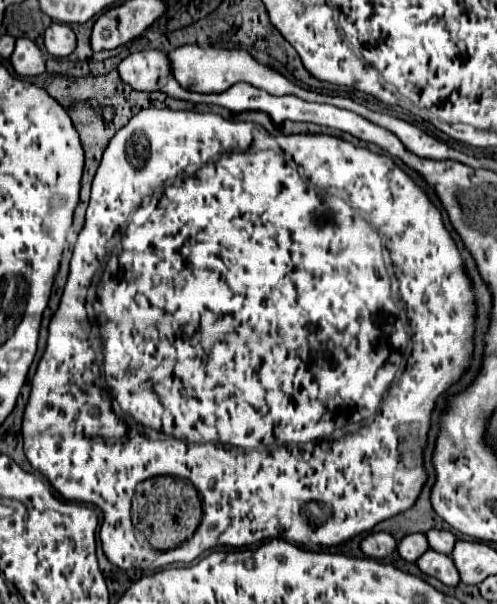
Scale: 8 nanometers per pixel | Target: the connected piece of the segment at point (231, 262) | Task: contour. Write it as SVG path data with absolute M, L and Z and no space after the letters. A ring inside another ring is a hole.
M149 106L149 108L141 108L141 110L139 110L139 112L137 112L137 114L135 114L135 116L133 116L133 118L131 118L131 120L129 120L129 122L127 122L127 124L125 124L125 126L123 126L123 128L119 128L119 130L117 130L117 132L115 132L115 136L113 136L113 138L111 138L111 140L109 140L109 146L107 146L107 148L105 148L105 152L103 152L103 160L101 160L101 164L99 164L99 168L97 168L97 174L95 174L95 176L94 176L94 178L93 178L93 186L91 186L91 195L90 195L90 200L89 200L89 205L88 205L88 208L87 208L87 211L86 211L86 217L85 217L85 224L84 224L84 226L83 226L83 228L82 228L82 230L81 230L81 232L79 232L79 238L77 238L77 244L75 244L75 248L73 248L73 258L71 258L71 261L70 261L70 265L69 265L69 274L68 274L68 278L67 278L67 281L66 281L66 284L65 284L65 287L64 287L64 289L63 289L63 296L61 296L61 304L59 304L59 308L57 308L57 312L55 312L55 314L53 314L53 318L51 318L51 324L49 324L49 338L47 338L47 348L45 348L45 352L43 352L43 356L41 356L41 360L39 360L39 366L37 366L37 372L35 372L35 376L33 376L33 382L31 382L31 396L29 396L29 402L27 402L27 406L25 406L25 414L23 414L23 426L21 426L21 434L23 434L23 446L25 446L25 456L27 456L27 460L29 460L29 464L31 464L31 466L33 466L33 470L37 470L37 472L41 472L41 474L43 474L43 476L45 476L45 478L47 478L47 480L49 480L49 482L51 482L51 486L53 486L53 488L55 488L55 490L57 490L57 492L59 492L59 494L61 494L61 496L63 496L63 498L67 498L67 500L75 500L75 502L87 502L87 504L93 504L93 506L97 506L97 508L99 508L99 510L101 510L101 512L103 512L103 524L101 524L101 532L99 532L99 538L101 538L101 544L103 544L103 552L105 552L105 556L107 556L107 558L109 558L109 562L111 562L111 564L115 564L115 566L117 566L117 568L119 568L119 569L121 569L121 570L129 570L129 569L133 569L133 568L134 568L134 569L141 569L141 570L159 570L159 569L162 569L162 568L164 568L164 567L166 567L166 566L168 566L168 565L172 565L172 564L176 564L176 563L177 563L177 564L190 564L190 563L191 563L191 562L193 562L193 560L195 560L195 558L199 558L199 556L201 556L201 554L203 554L203 552L207 552L207 550L211 550L211 548L217 548L217 546L231 546L231 548L243 548L243 546L253 546L253 544L259 544L259 542L265 542L265 540L273 540L273 538L279 538L279 540L287 540L287 542L291 542L291 544L297 544L297 546L303 546L303 548L325 548L325 546L337 546L337 544L341 544L341 542L345 542L345 540L349 540L349 538L353 538L353 536L359 536L359 534L363 534L363 532L369 532L369 530L371 530L371 528L373 528L373 526L377 526L377 524L379 524L379 522L383 522L383 520L387 520L387 518L393 518L393 516L397 516L397 514L401 514L401 512L405 512L405 510L409 510L409 508L411 508L411 506L413 506L413 504L415 504L415 502L417 502L417 498L419 498L419 494L421 494L421 490L423 490L423 484L425 484L425 482L427 482L427 472L425 472L425 466L423 466L423 464L421 464L421 454L423 454L423 450L425 450L425 444L427 444L427 436L429 436L429 426L431 426L431 414L433 414L433 410L435 410L435 406L437 406L437 400L439 400L439 396L443 396L443 394L445 394L445 392L447 392L447 390L449 390L449 388L451 388L451 386L453 386L453 384L455 384L455 382L457 382L457 380L459 380L459 378L461 378L461 376L463 376L463 374L465 374L465 372L467 372L467 370L469 370L469 366L471 366L471 360L473 360L473 352L475 352L475 340L473 340L473 338L475 338L475 320L477 320L477 304L475 304L475 292L473 292L473 284L471 284L471 278L469 278L469 274L467 274L467 270L465 270L465 262L463 262L463 256L461 256L461 252L459 252L459 248L457 248L457 244L455 244L455 240L453 240L453 236L451 236L451 232L449 232L449 230L447 230L447 228L445 228L445 224L443 224L443 218L441 218L441 210L439 210L439 208L437 208L437 206L435 206L435 204L433 204L433 202L431 202L431 198L429 198L429 194L427 194L427 190L425 190L425 188L421 188L421 186L417 186L417 184L415 184L415 180L413 180L413 178L411 178L411 176L407 176L407 174L405 174L405 172L403 172L403 170L401 170L401 168L399 168L399 166L397 166L397 164L395 164L395 162L393 162L393 160L391 160L391 158L389 158L389 156L385 156L385 154L373 154L373 152L371 152L371 150L367 150L367 148L355 148L355 146L353 146L353 144L351 144L351 142L345 142L345 140L341 140L341 138L335 138L335 136L327 136L327 134L291 134L291 136L279 136L279 138L277 138L277 142L279 142L279 148L281 148L281 152L277 152L277 150L271 150L271 148L269 148L269 150L257 150L257 152L249 152L249 148L251 148L251 142L253 142L253 134L251 134L251 130L253 130L253 124L251 124L251 122L229 122L229 120L225 120L225 118L223 118L223 116L219 116L219 114L203 114L203 112L193 112L193 110L171 110L171 108L155 108L155 106ZM207 162L213 162L213 166L215 166L215 168L213 168L213 170L209 170L209 172L205 172L205 170L201 170L201 168L203 168L203 166L205 166L205 164L207 164ZM339 190L345 190L345 192L347 192L347 200L345 200L345 198L341 198L341 196L337 196L337 194L335 194L335 192L339 192ZM115 232L117 232L117 234L121 234L121 236L117 236L117 238L119 238L119 240L123 240L123 244L121 244L121 242L119 242L119 246L117 246L117 242L115 242L115 244L113 244L113 246L109 246L109 254L107 254L107 248L105 248L105 244L107 244L107 240L109 240L109 238L111 238L111 236L113 236L113 234L115 234ZM379 232L381 232L381 234L385 234L385 236L387 236L387 240L385 240L385 248L387 248L387 250L389 250L389 252L391 252L391 250L393 250L393 252L391 252L391 260L393 260L393 270L395 270L395 274L397 274L397 280L399 280L399 292L401 292L401 298L403 298L403 302L405 302L405 306L407 306L407 308L405 308L405 310L407 310L407 316L409 316L409 320L411 320L411 326L413 326L413 330L415 330L415 348L411 348L411 357L410 357L410 358L409 358L409 363L408 363L408 364L407 364L407 366L406 366L406 367L405 367L405 370L403 370L403 374L401 374L401 378L399 378L399 380L395 380L395 376L397 376L397 370L399 370L399 364L397 364L397 354L399 354L399 350L401 350L401 348L405 348L405 346L407 346L407 340L409 340L409 336L407 336L407 330L405 330L405 324L403 324L403 322L401 322L401 318L397 318L397 304L395 304L395 302L393 302L393 298L391 298L391 282L389 282L389 276L387 276L387 270L385 270L385 264L383 264L383 258L381 258L381 260L377 260L377 250L379 250L379 252L381 252L381 250L383 250L383 248L381 248L381 234L379 234ZM103 260L105 260L105 268L103 268L103 274L101 274L101 278L99 278L99 284L97 284L97 296L95 296L95 300L93 300L93 310L95 310L95 320L97 320L97 326L99 326L99 328L97 328L97 326L95 326L95 324L93 324L93 322L91 322L91 320L89 320L89 316L87 316L87 312L85 312L85 296L87 296L87 288L89 288L89 284L91 284L91 278L93 278L93 274L95 274L95 272L99 272L99 270L101 270L101 266L103 266ZM99 330L101 330L101 350L103 350L103 366L105 366L105 382L107 382L107 386L109 386L109 392L111 392L111 396L109 396L109 392L105 392L105 390L101 390L101 388L97 388L97 386L95 386L95 376L97 376L97 368L95 368L95 366L93 366L93 360L95 360L95 358L93 358L93 348L91 348L91 346L93 346L93 344L91 344L91 342L93 342L93 340L95 340L95 338L99 338ZM387 392L389 392L389 406L381 406L381 402L383 402L383 398L385 398L385 394L387 394ZM111 400L117 400L117 402L119 402L119 410L115 410L115 408L113 408L113 404L111 404ZM125 418L131 418L131 420L133 420L133 422L135 422L135 424L139 424L139 426L145 426L145 428L151 428L151 430L157 430L157 432L161 432L161 434L167 434L167 436L173 436L173 438L147 438L147 436L143 436L143 434L141 434L141 432L135 432L135 436L129 436L129 428L127 428L127 422L125 422ZM191 442L207 442L207 446L191 446ZM153 476L177 476L177 478L187 478L187 480L189 480L189 482L191 482L191 484L193 484L193 486L195 486L195 488L197 488L197 492L199 492L199 494L201 494L201 500L203 500L203 518L201 518L201 524L199 524L199 528L197 528L197 530L195 530L195 534L193 534L193 536L191 536L191 538L189 538L189 540L185 540L185 542L183 542L183 544L181 544L181 546L177 546L177 548L171 548L171 550L165 550L165 552L161 552L161 550L143 550L143 548L141 548L141 546L139 546L139 544L137 544L137 540L135 540L135 534L133 534L133 526L131 526L131 498L133 498L133 494L135 494L135 486L137 486L137 484L139 484L139 482L143 482L143 480L147 480L147 478L153 478Z

